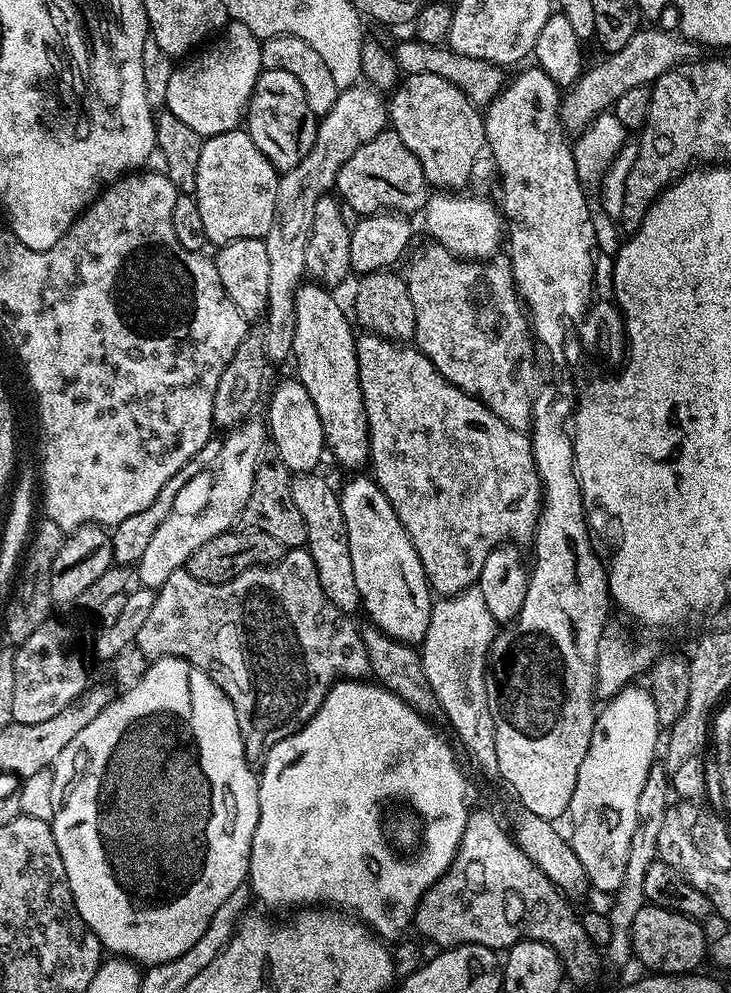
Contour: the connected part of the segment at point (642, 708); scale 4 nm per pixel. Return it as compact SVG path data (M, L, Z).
M625 686L618 695L599 709L590 738L590 750L578 766L578 782L574 782L574 798L568 812L572 816L570 843L574 854L586 870L593 889L615 893L626 874L626 858L630 858L630 838L638 826L638 798L646 778L657 763L656 743L661 743L662 725L654 698L647 687Z

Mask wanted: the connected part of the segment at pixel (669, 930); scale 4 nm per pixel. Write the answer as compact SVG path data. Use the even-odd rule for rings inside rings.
M648 904L638 914L634 914L632 923L632 954L633 957L648 967L647 971L652 974L665 976L682 976L692 974L703 960L706 960L706 940L704 944L704 932L701 921L691 920L689 916L683 916L677 912L671 912L669 908L659 908L656 904Z

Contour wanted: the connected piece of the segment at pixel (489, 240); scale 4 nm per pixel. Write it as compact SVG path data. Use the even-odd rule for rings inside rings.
M432 194L428 206L423 209L424 224L435 243L449 248L453 254L466 260L486 260L501 251L506 236L506 221L501 209L480 196L460 196L464 194Z

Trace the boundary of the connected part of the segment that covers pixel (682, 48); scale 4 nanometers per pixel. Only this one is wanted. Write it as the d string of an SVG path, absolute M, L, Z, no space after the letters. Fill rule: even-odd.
M641 27L634 34L634 38L630 38L630 42L622 46L622 50L605 55L605 60L601 64L596 64L593 68L591 65L581 72L579 80L563 93L560 102L560 119L565 129L584 128L600 112L611 109L619 96L626 94L626 90L634 86L651 85L669 68L693 59L693 41L685 40L675 31L672 32L663 32L660 28Z

